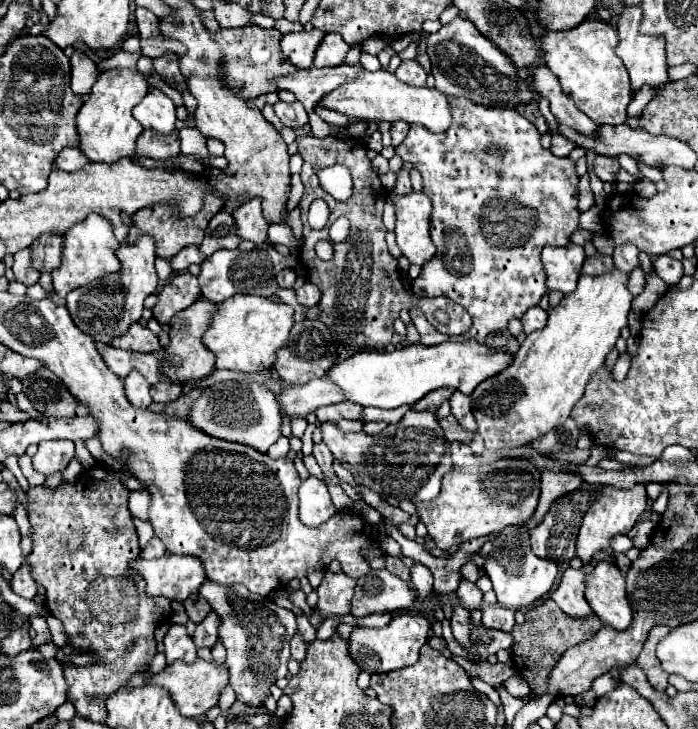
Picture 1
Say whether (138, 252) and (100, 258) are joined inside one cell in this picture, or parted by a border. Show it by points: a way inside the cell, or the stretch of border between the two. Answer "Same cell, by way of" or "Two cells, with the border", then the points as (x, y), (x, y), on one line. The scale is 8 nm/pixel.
Two cells, with the border (66, 298), (72, 290), (90, 284), (90, 282), (100, 279), (106, 274), (117, 272), (121, 268), (120, 261), (114, 251), (120, 242)

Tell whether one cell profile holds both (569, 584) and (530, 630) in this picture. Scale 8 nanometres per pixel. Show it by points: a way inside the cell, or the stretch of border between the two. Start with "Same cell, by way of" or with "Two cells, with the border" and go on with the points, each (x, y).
Two cells, with the border (551, 597), (572, 618), (586, 617), (593, 613)

